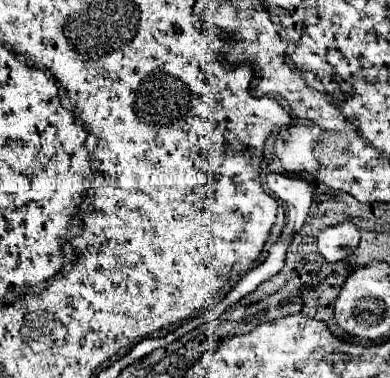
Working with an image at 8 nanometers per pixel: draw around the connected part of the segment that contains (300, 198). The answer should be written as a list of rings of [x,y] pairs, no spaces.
[[[271,173],[267,175],[263,189],[277,201],[278,211],[285,211],[287,223],[301,223],[307,219],[307,211],[313,199],[313,189],[307,181],[285,175],[285,173]]]

